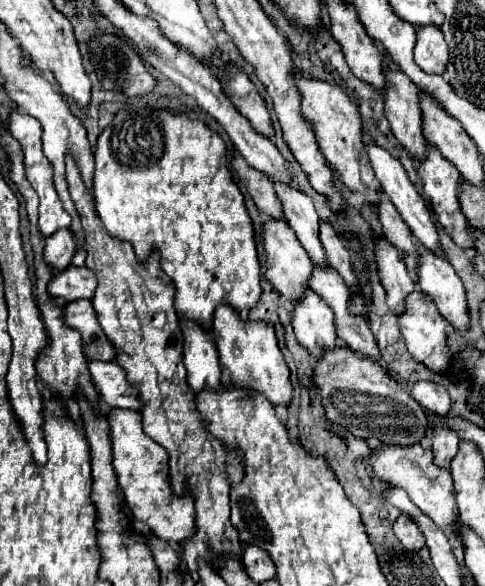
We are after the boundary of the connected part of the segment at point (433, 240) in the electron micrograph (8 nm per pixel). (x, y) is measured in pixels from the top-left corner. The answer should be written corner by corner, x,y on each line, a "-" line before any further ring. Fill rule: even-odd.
374,141
366,143
366,149
368,149
368,155
370,155
370,161
372,161
372,167
376,171
376,179
382,183
382,189
384,193
392,199
392,203
396,205
396,209
400,211
402,219
408,223
408,227
412,229
412,235
414,239
426,247
428,251
440,255
442,253
442,245
440,245
440,237
438,237
438,231
436,231
436,223
432,219
432,213
430,213
430,207
426,203
426,199
416,191
416,187
412,185
412,181
408,179
402,163
398,159
394,159
388,151
384,151
382,147
378,147

